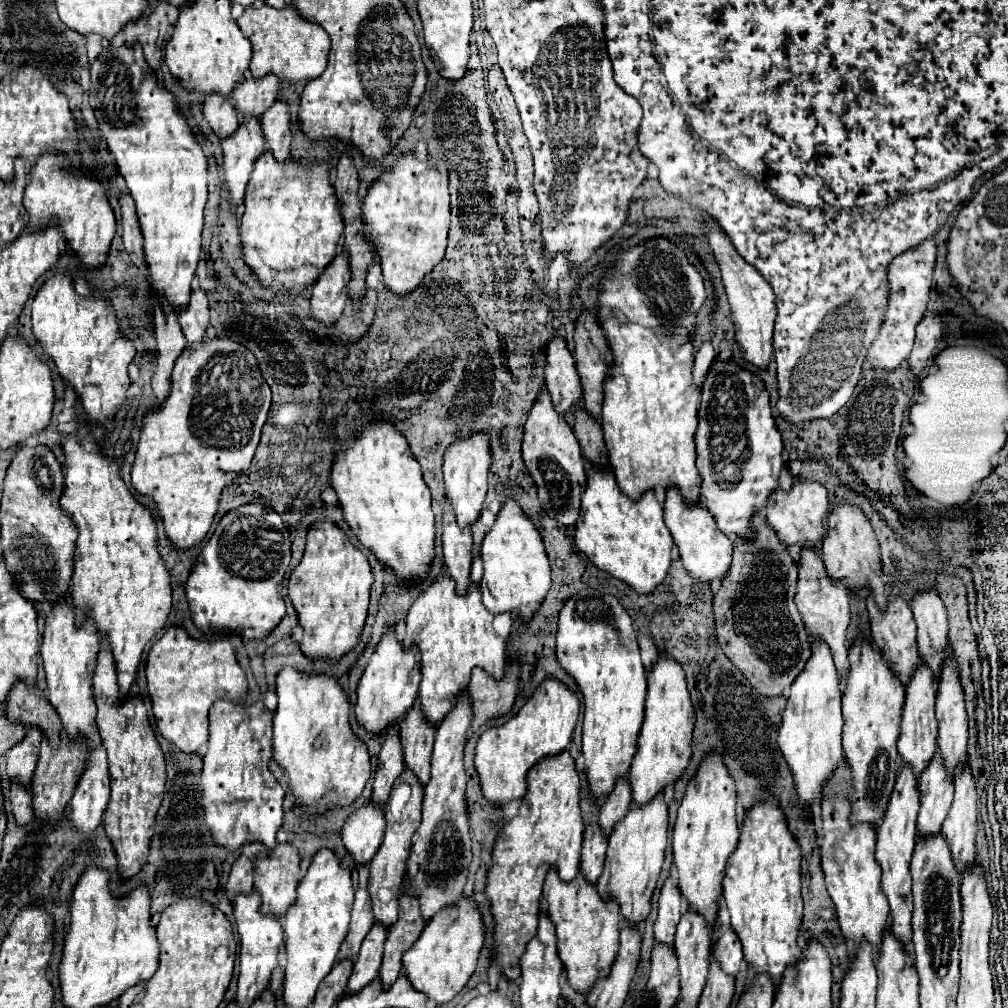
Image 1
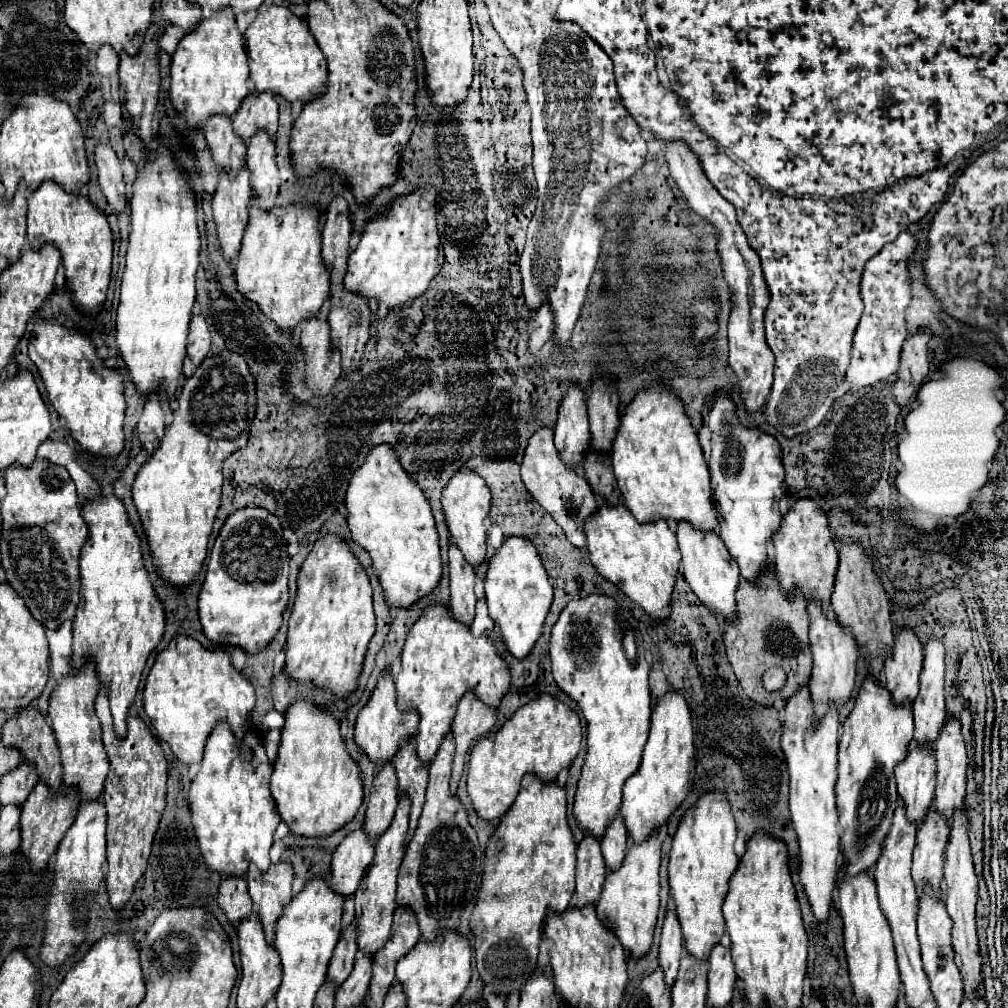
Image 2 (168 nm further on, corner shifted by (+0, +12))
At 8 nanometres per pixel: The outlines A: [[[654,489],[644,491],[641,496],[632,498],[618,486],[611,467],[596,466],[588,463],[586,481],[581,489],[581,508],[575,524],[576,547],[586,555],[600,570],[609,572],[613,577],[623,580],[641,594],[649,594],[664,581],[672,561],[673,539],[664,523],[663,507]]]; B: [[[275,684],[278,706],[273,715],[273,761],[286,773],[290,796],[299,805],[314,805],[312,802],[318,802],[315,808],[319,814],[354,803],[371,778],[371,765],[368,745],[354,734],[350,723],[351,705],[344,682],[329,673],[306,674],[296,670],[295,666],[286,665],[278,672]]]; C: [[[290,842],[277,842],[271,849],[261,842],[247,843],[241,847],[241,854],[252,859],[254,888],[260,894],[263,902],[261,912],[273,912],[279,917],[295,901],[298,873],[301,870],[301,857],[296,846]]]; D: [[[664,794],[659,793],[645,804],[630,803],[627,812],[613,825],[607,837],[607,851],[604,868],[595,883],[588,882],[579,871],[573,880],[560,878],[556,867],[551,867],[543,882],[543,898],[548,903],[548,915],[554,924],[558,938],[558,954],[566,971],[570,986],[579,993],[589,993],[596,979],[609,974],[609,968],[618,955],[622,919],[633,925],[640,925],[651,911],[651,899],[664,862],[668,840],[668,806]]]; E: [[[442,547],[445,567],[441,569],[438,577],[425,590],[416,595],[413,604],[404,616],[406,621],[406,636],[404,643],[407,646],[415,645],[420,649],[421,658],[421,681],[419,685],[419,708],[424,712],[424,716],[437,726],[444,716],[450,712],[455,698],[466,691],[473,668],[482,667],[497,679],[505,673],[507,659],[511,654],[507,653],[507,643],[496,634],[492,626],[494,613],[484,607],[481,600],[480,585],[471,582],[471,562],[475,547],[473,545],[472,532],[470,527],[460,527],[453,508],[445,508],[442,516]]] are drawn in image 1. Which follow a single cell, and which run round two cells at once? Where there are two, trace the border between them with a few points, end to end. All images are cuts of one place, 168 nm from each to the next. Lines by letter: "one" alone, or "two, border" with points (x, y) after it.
A: one
B: one
C: one
D: two, border (595, 883), (596, 890), (604, 898), (613, 898), (616, 901), (623, 918)
E: two, border (444, 568), (455, 581), (456, 589), (459, 592), (465, 590), (470, 581)

